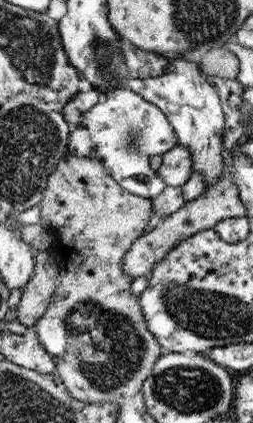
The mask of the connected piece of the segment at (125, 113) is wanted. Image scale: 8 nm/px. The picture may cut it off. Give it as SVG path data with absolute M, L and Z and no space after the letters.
M127 87L110 90L106 98L82 115L81 123L70 132L68 154L99 160L111 177L132 194L152 200L166 188L167 184L154 173L148 160L174 149L178 145L178 136L166 115L138 91Z

